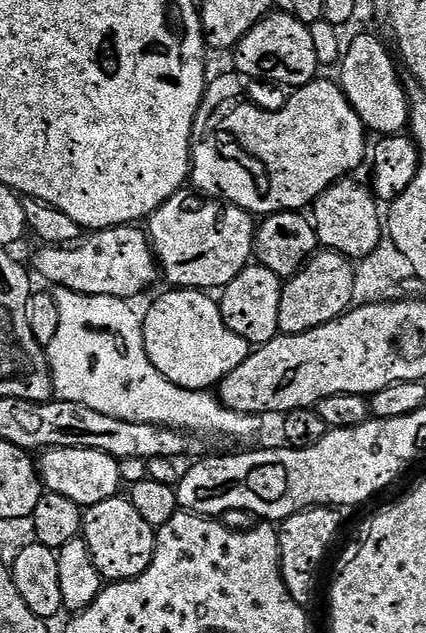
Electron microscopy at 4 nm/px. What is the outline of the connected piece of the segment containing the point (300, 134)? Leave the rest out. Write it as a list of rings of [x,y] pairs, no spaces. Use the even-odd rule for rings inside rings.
[[[230,75],[214,77],[208,83],[193,126],[189,180],[202,195],[235,204],[252,214],[293,212],[314,205],[326,188],[362,166],[363,155],[369,152],[369,133],[334,79],[316,78],[304,88],[294,89],[284,108],[262,112],[257,105],[242,100],[240,77]]]

